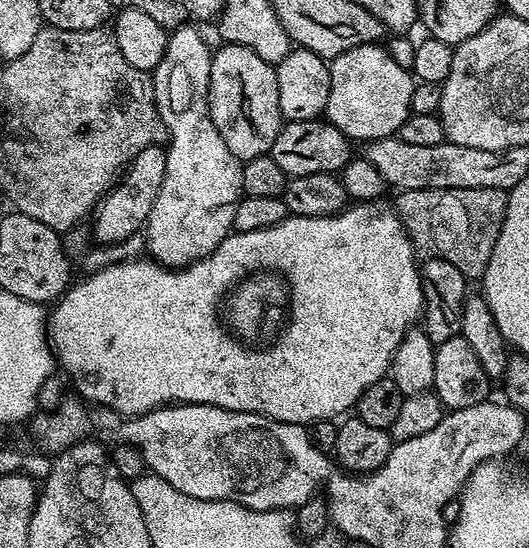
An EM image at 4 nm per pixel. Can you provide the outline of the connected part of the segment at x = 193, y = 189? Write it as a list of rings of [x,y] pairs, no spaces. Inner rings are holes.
[[[180,26],[169,32],[169,41],[165,47],[163,58],[159,62],[159,66],[153,69],[151,79],[153,82],[153,93],[155,94],[155,102],[159,114],[165,123],[165,131],[169,137],[165,153],[167,154],[167,174],[163,174],[163,186],[159,186],[159,198],[155,198],[155,206],[151,206],[151,214],[148,222],[145,223],[143,229],[143,237],[145,236],[145,244],[149,247],[148,255],[157,263],[165,265],[167,268],[185,268],[189,264],[194,264],[197,260],[201,260],[204,256],[210,256],[219,246],[219,242],[223,242],[233,232],[233,219],[235,218],[235,206],[242,198],[241,191],[241,165],[242,161],[235,158],[235,154],[231,154],[231,150],[227,150],[227,142],[223,142],[223,138],[219,138],[219,130],[215,130],[215,122],[211,122],[211,114],[209,113],[209,83],[211,82],[211,48],[205,45],[205,40],[190,26]]]

